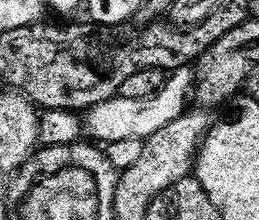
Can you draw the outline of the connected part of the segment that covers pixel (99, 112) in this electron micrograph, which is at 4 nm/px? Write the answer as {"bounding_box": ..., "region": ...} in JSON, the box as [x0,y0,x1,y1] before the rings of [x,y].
{"bounding_box":[84,67,196,145],"region":[[[182,67],[179,71],[173,72],[167,78],[165,85],[152,97],[140,97],[139,99],[109,99],[101,103],[99,107],[92,107],[84,115],[84,127],[91,140],[102,145],[109,145],[116,141],[132,141],[140,139],[145,141],[152,137],[152,133],[160,133],[164,125],[172,125],[185,115],[192,103],[192,92],[196,87],[196,75],[190,67]]]}

